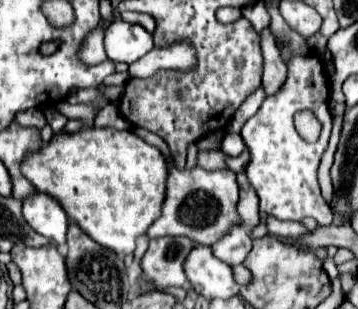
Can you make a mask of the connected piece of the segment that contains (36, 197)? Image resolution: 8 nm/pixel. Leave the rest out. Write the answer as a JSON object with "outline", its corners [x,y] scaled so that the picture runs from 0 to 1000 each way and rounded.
{"outline":[[[95,621],[61,647],[61,699],[117,764],[145,770],[156,790],[184,783],[190,706],[173,660],[123,621]]]}

